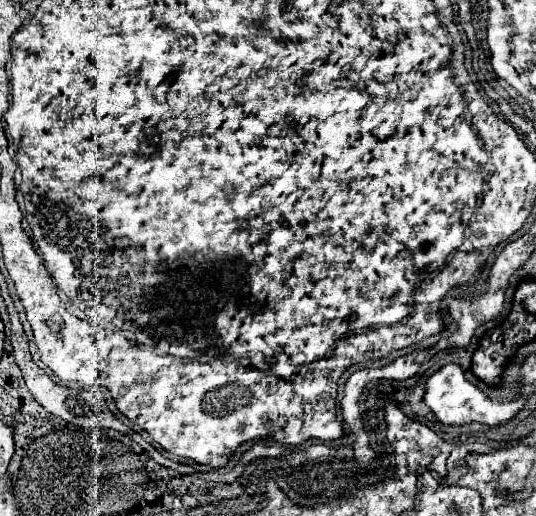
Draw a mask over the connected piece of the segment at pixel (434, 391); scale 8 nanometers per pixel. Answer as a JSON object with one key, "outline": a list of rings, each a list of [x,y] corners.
{"outline":[[[446,363],[432,377],[428,377],[424,403],[432,409],[436,419],[444,425],[464,425],[470,421],[480,421],[484,425],[500,425],[504,421],[508,421],[518,411],[516,399],[502,403],[502,401],[488,397],[482,389],[478,389],[474,383],[470,383],[464,377],[464,371],[456,363]]]}

